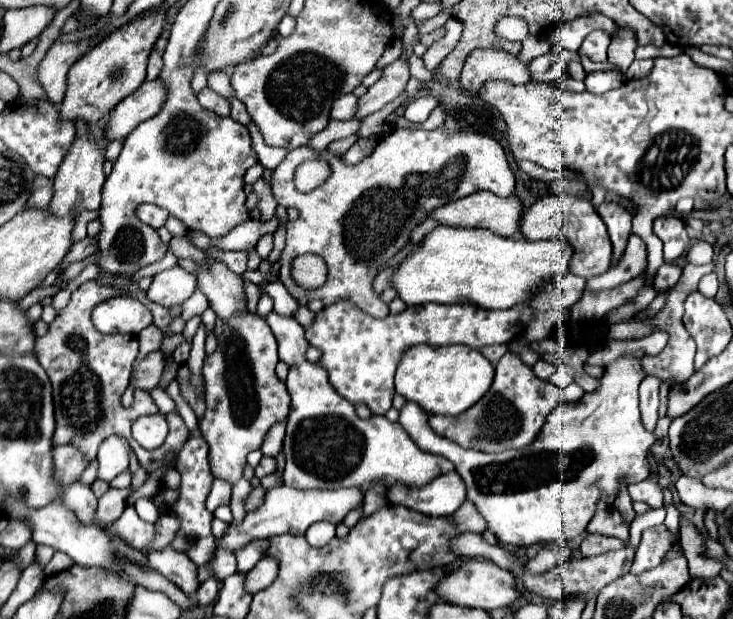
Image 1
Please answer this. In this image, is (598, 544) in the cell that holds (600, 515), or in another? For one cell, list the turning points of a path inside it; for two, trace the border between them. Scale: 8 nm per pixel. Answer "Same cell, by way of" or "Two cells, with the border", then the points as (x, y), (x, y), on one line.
Two cells, with the border (588, 533), (604, 534), (604, 536), (612, 536), (615, 538), (619, 538), (620, 540), (623, 540), (623, 542), (625, 542), (627, 545)

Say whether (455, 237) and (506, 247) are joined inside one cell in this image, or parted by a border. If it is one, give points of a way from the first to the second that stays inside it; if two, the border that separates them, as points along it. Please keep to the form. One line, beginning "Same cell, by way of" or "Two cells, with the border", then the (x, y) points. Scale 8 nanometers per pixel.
Same cell, by way of (480, 245)

